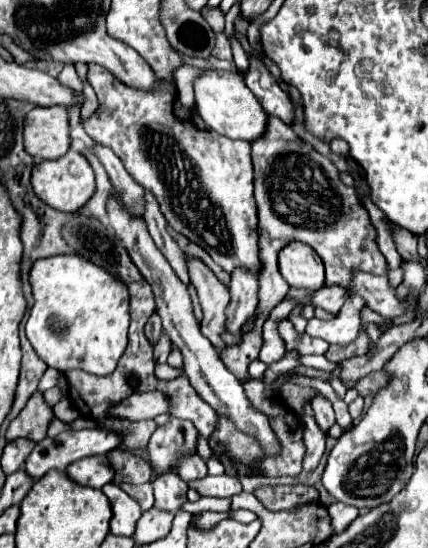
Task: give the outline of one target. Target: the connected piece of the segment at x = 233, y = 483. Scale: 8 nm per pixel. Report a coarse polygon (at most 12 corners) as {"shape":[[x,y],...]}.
{"shape":[[227,474],[191,482],[201,496],[233,498],[243,490]]}

